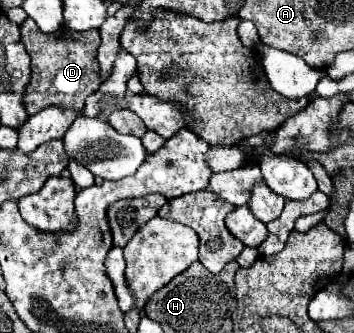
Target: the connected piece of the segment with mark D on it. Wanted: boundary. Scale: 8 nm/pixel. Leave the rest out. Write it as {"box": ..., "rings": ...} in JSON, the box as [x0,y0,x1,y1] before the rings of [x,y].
{"box":[21,18,101,116],"rings":[[[27,18],[21,24],[21,42],[25,44],[31,56],[31,80],[25,88],[25,112],[29,116],[41,112],[47,106],[81,110],[85,98],[91,96],[101,86],[97,48],[101,44],[99,30],[89,32],[73,32],[69,28],[61,28],[53,34],[45,34],[37,28],[37,24]]]}

